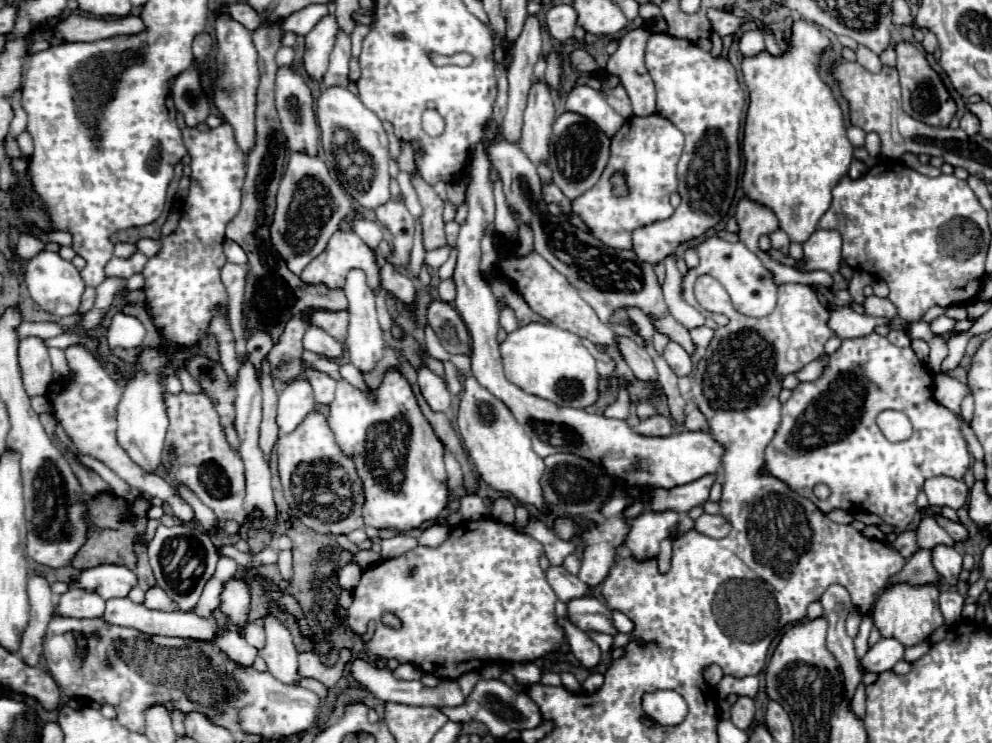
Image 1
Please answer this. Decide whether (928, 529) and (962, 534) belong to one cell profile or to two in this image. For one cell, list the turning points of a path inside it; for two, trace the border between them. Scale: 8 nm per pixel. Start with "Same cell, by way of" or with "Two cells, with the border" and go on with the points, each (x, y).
Two cells, with the border (933, 517), (936, 523), (942, 529), (945, 529), (946, 533), (955, 542)

